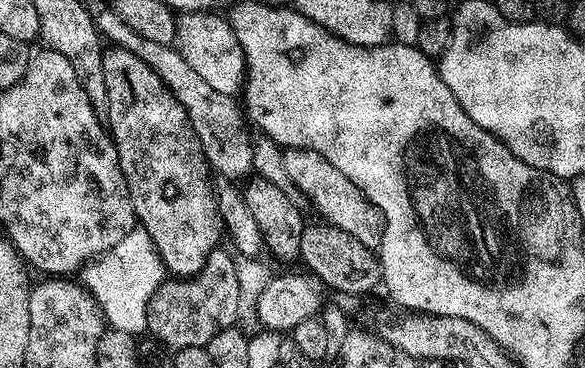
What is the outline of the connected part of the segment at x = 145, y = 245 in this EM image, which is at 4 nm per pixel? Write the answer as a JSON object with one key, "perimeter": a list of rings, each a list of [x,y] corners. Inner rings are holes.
{"perimeter":[[[135,228],[115,244],[106,254],[94,258],[84,267],[83,285],[97,306],[105,315],[105,321],[110,327],[119,332],[127,332],[134,336],[144,335],[147,330],[147,312],[155,292],[166,281],[167,271],[165,265],[157,255],[155,244],[151,236],[140,228]]]}

